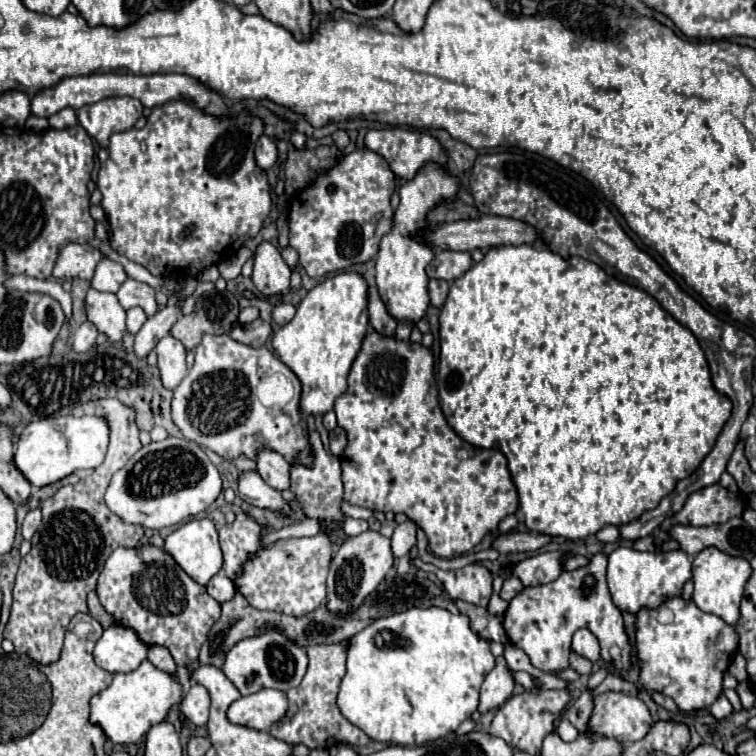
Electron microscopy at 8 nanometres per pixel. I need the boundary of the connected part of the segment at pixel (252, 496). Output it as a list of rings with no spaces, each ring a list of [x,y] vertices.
[[[246,472],[246,474],[240,474],[240,480],[238,480],[238,496],[242,500],[246,500],[248,504],[252,506],[258,506],[258,508],[266,508],[266,510],[272,510],[272,512],[278,512],[282,516],[290,516],[292,510],[290,506],[286,504],[286,500],[280,496],[278,490],[270,488],[258,472]]]

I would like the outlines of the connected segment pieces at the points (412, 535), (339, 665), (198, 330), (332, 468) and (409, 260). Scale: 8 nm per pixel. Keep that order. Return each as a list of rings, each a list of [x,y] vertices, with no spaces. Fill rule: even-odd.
[[[408,520],[404,524],[398,524],[394,528],[394,534],[392,534],[392,552],[396,558],[400,556],[406,556],[414,546],[416,546],[416,522]]]
[[[316,644],[306,648],[308,654],[308,672],[300,686],[288,690],[290,710],[288,714],[270,728],[270,734],[278,740],[284,740],[288,744],[304,744],[310,750],[314,748],[330,748],[334,744],[350,744],[350,746],[366,746],[370,738],[350,724],[338,710],[336,696],[342,682],[342,676],[346,674],[346,648],[342,644]],[[292,702],[304,702],[302,708],[292,716]]]
[[[210,292],[200,296],[192,314],[182,316],[170,330],[170,334],[184,344],[186,350],[194,350],[202,334],[230,334],[238,322],[238,298],[232,292]]]
[[[317,431],[310,433],[310,446],[312,446],[312,452],[314,452],[314,466],[312,468],[292,466],[292,486],[290,486],[290,490],[296,494],[296,498],[302,506],[302,510],[306,512],[306,516],[324,520],[322,528],[332,520],[344,522],[344,516],[340,512],[340,502],[342,502],[342,494],[344,494],[342,482],[340,482],[340,460],[336,456],[324,452],[321,437]]]
[[[428,164],[426,168],[422,168],[416,174],[414,180],[406,182],[400,188],[400,206],[398,206],[398,210],[394,214],[394,228],[392,228],[390,234],[386,234],[382,238],[378,260],[376,260],[376,288],[380,290],[380,298],[384,298],[384,304],[388,306],[388,314],[392,314],[392,318],[396,318],[398,322],[418,324],[426,316],[426,310],[430,306],[426,266],[434,258],[434,248],[424,244],[418,234],[422,232],[422,228],[426,228],[426,212],[436,204],[436,200],[438,198],[454,198],[456,190],[458,190],[458,180],[454,176],[450,176],[450,172],[440,168],[438,164]]]

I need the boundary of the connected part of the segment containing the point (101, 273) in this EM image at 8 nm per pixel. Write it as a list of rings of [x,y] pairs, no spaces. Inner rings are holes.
[[[102,258],[94,270],[94,276],[92,276],[92,288],[94,290],[100,290],[100,292],[118,292],[120,284],[126,280],[126,272],[120,264],[108,260],[108,258]]]

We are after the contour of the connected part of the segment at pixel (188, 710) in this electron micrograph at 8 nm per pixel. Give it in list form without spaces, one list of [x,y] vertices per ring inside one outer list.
[[[194,682],[190,692],[184,696],[184,700],[180,704],[180,710],[194,726],[206,726],[208,710],[210,710],[208,690],[204,690],[204,686]]]

